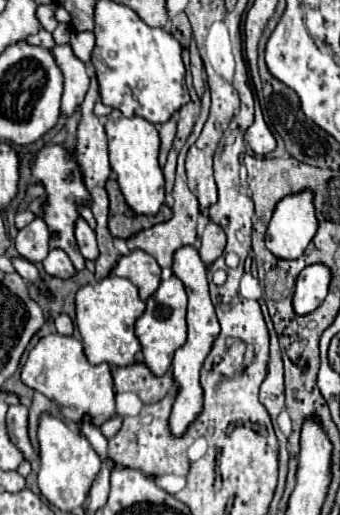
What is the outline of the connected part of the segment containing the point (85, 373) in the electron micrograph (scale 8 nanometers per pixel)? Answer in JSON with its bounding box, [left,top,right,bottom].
[22,334,116,426]

